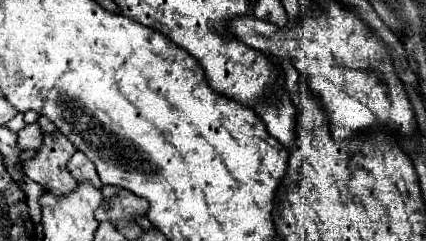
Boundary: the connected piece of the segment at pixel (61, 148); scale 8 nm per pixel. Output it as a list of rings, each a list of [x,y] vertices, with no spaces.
[[[60,131],[44,133],[42,147],[24,163],[24,175],[56,195],[66,195],[76,189],[76,179],[66,169],[74,153],[76,147]]]

